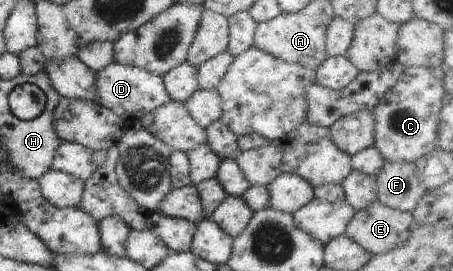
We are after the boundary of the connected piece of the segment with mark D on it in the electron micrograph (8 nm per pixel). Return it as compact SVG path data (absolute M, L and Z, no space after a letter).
M117 62L107 65L103 71L95 72L95 89L97 89L97 102L103 107L111 109L123 121L127 121L127 119L138 121L149 111L153 111L155 107L161 107L170 100L165 91L162 76Z

